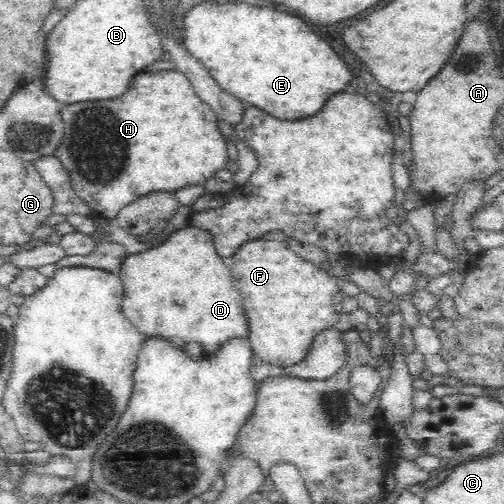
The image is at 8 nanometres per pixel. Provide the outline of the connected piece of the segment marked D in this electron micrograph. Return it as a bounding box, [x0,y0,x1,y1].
[118,225,249,357]

